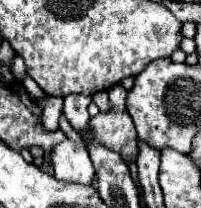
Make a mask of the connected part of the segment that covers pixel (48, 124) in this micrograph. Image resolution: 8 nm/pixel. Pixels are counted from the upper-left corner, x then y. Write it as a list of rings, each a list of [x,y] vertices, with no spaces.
[[[45,96],[43,100],[39,100],[41,106],[41,118],[43,118],[43,126],[47,130],[57,130],[59,128],[59,116],[63,112],[63,98],[61,96]]]

